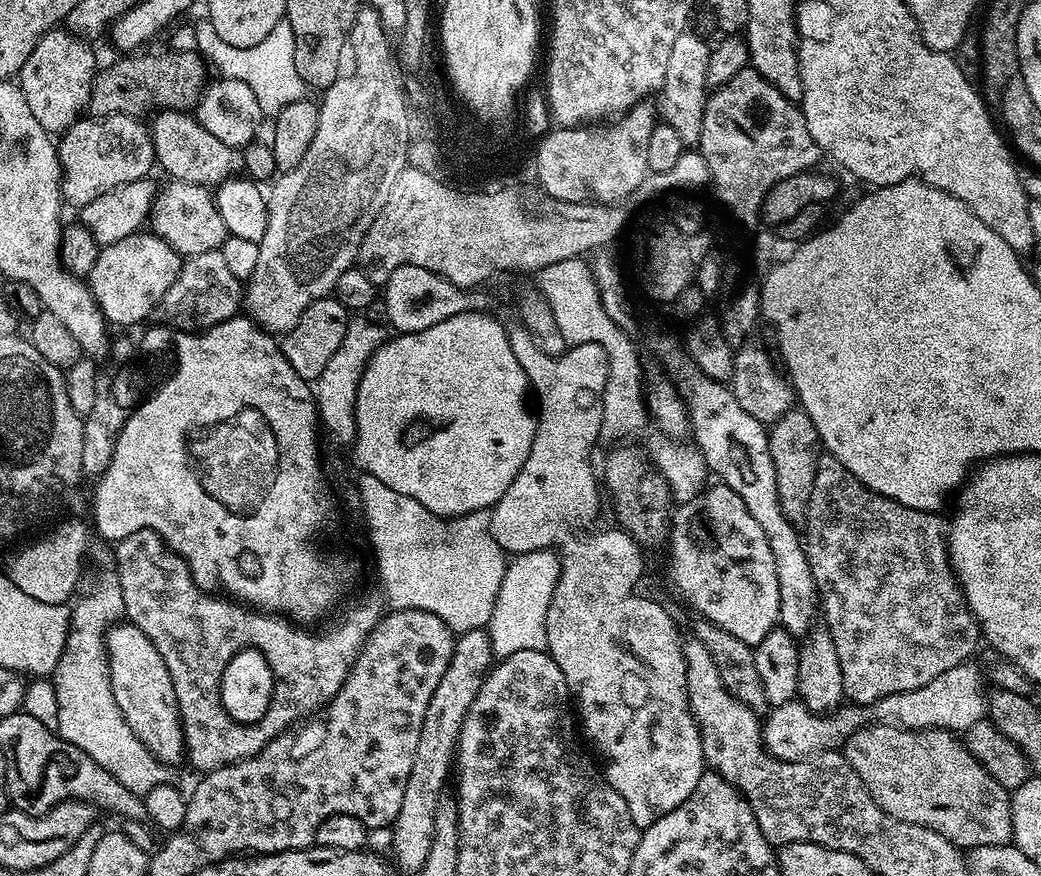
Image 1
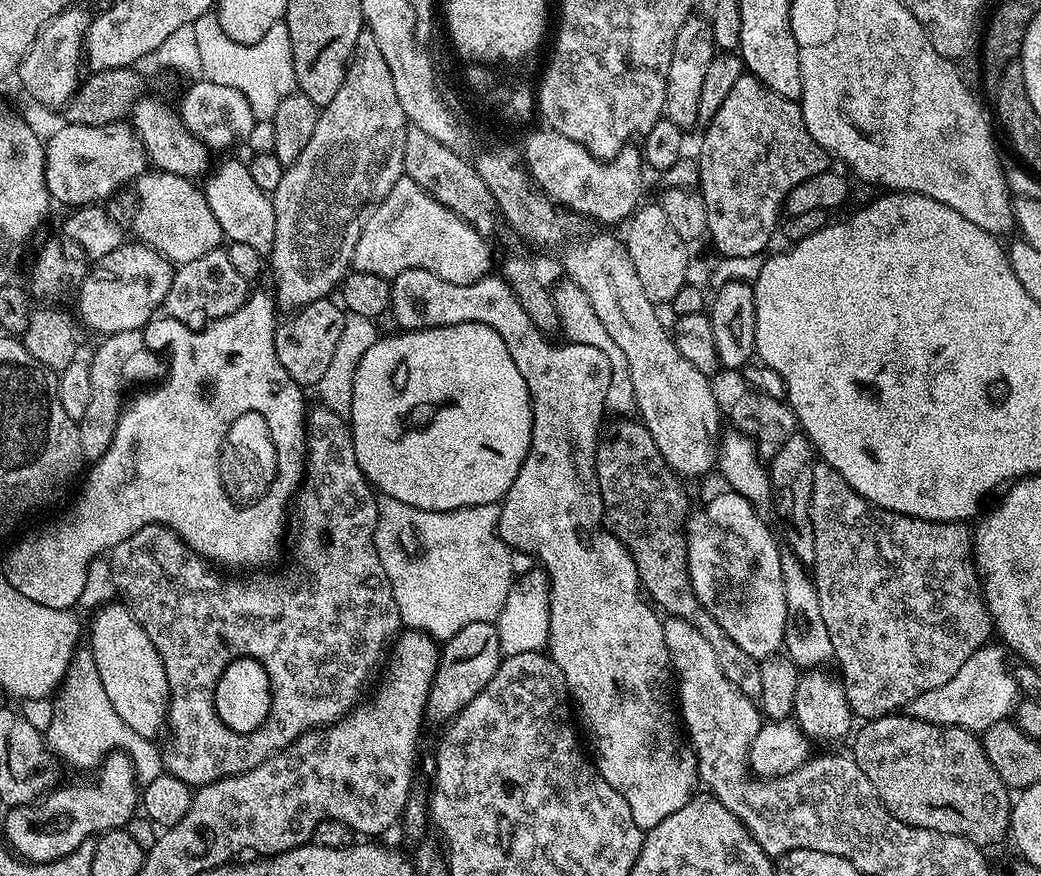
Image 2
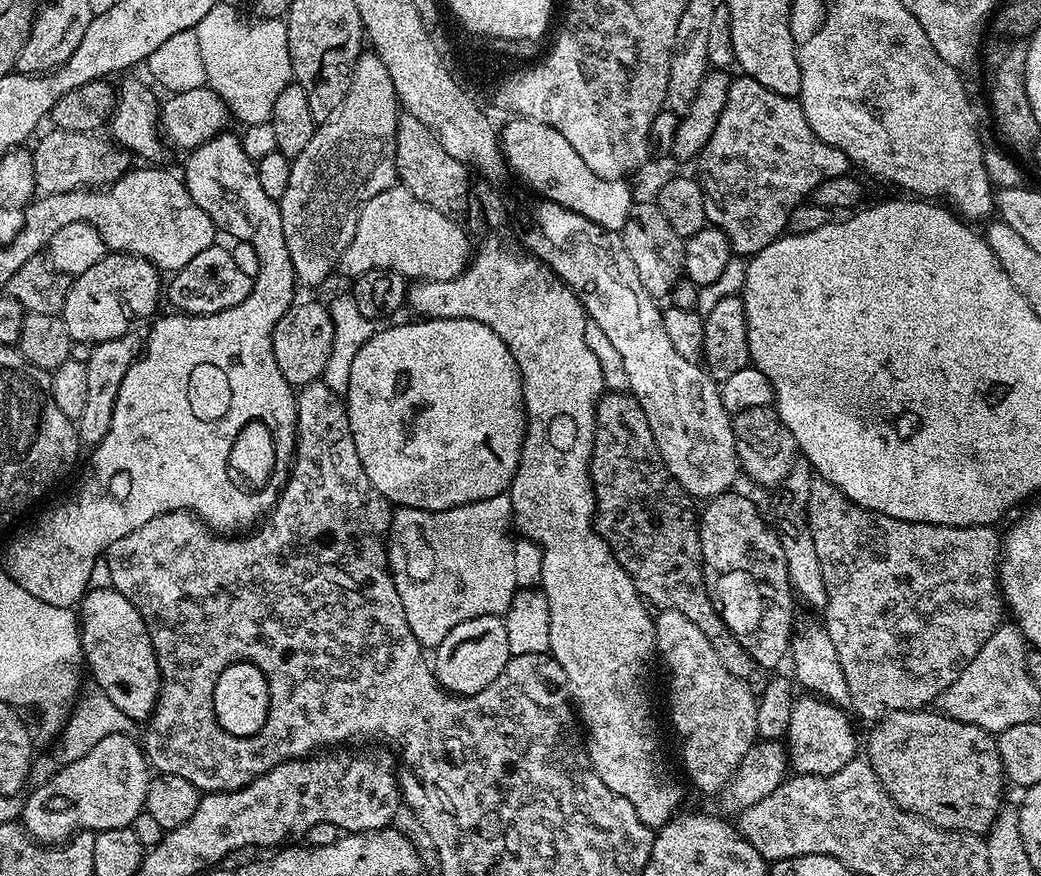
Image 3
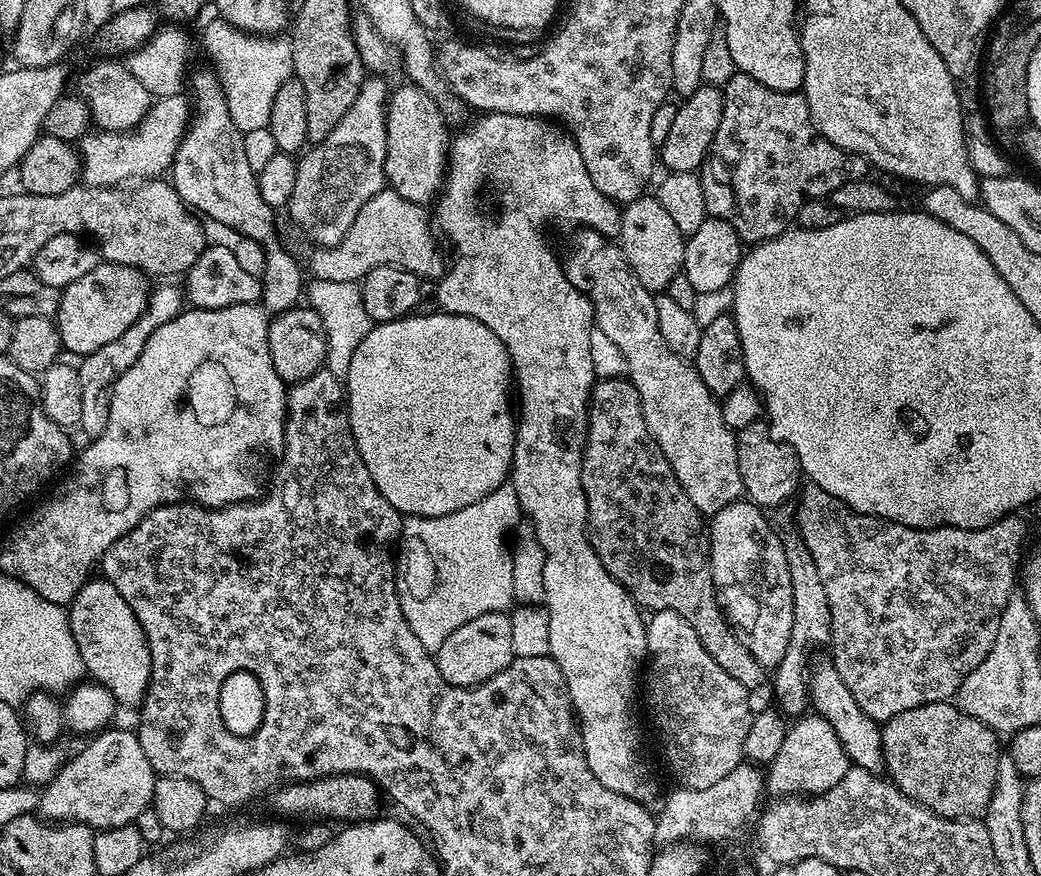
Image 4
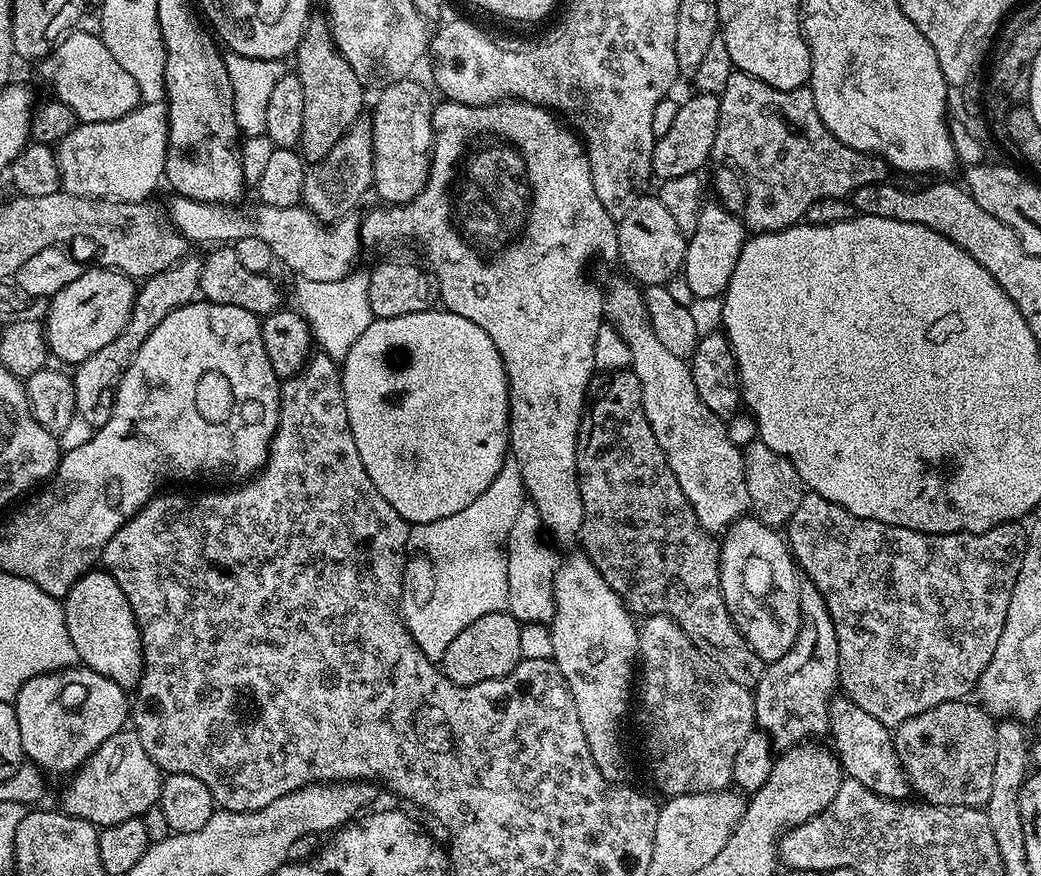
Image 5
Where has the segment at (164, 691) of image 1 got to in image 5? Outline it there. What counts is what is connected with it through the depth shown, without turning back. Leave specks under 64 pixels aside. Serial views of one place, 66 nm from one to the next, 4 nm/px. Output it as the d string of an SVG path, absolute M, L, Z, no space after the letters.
M93 570L74 582L62 603L66 630L70 630L70 642L74 642L79 663L110 678L110 682L118 682L126 690L135 689L144 669L142 638L134 610L130 610L130 602L122 594L122 586L114 582L109 572Z

